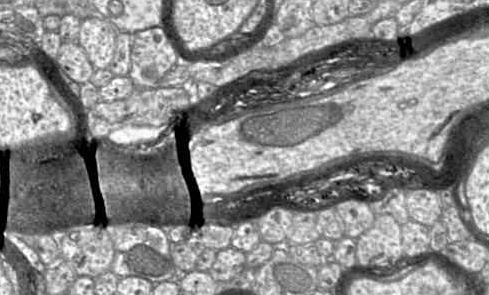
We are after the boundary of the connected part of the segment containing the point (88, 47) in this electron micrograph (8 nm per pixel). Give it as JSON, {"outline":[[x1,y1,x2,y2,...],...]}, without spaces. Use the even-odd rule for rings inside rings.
{"outline":[[90,16,82,19,77,43,95,69,106,69,111,63,118,30,106,18]]}

